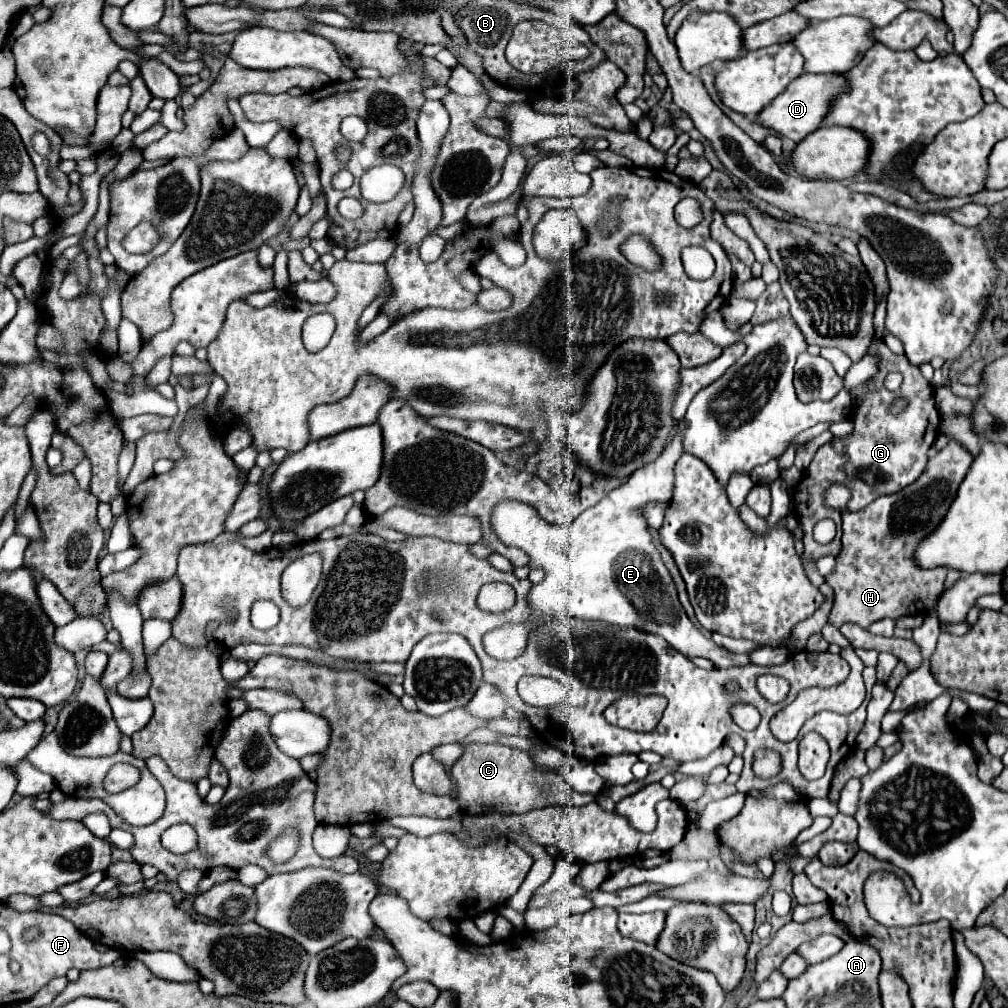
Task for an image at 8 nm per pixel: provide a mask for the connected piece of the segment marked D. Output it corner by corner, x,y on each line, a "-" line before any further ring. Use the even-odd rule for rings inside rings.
803,73
797,79
793,79
791,85
783,93
779,93
769,105
765,105
765,109
761,109
761,113
757,115
757,123
761,127
771,129
773,133
777,133
781,137
789,137
789,139
793,139
797,143
807,133
821,127
821,121
823,121
823,117
825,117
825,113
829,109
829,103
841,91
845,91
845,81
837,73
829,73
829,75

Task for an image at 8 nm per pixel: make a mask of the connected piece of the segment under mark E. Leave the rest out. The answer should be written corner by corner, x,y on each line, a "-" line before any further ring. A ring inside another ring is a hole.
677,431
669,447
653,463
637,469
627,483
613,489
597,505
583,511
571,525
549,525
527,503
499,501
495,505
491,513
493,533
499,537
501,543
523,549
531,559
529,567
543,569
545,577
539,585
536,584
531,589
529,601
535,607
535,615
527,625
505,625
483,637
485,651
491,657
511,661
521,657
527,659
525,653
543,651
543,633
539,632
538,627
531,631
531,627
539,625
543,619
551,619
550,621
557,623
609,623
633,627
645,633
657,633
683,655
691,659
705,657
713,661
719,669
743,667
751,663
747,655
737,655
723,647
717,647
711,639
703,637
701,631
687,619
685,609
677,599
673,579
667,573
655,545
651,543
647,523
633,513
633,509
641,503
669,501
673,467
681,453
683,449
-
529,631
536,638
531,640

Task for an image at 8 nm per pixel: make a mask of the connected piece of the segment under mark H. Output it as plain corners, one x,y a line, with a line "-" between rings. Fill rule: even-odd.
949,439
949,445
929,459
919,481
875,499
861,511
843,511
843,547
835,557
833,573
825,577
835,591
835,603
829,613
833,627
855,623
867,629
879,619
925,613
925,609
937,603
947,569
923,571
913,565
911,553
915,545
939,525
943,513
947,513
971,461
973,457
959,443

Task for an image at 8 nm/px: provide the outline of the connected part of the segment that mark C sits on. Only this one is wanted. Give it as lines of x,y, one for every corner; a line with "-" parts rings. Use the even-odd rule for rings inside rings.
471,743
465,747
463,757
451,767
451,779
457,785
457,803
463,813
483,815
483,813
527,813
547,805
585,805
593,801
593,795
579,795
571,785
559,775
559,771
549,771
535,767
529,753
505,745
481,745
-
543,783
551,785
551,795
543,793

